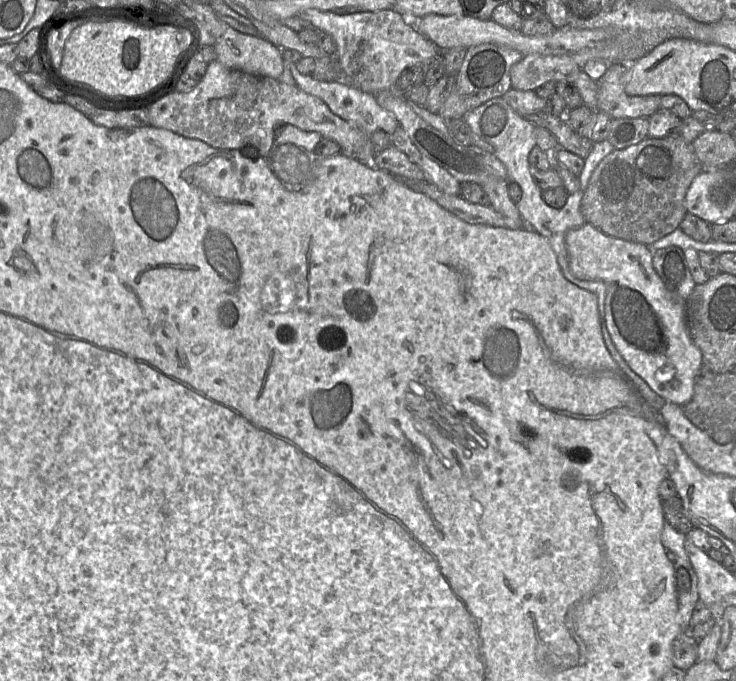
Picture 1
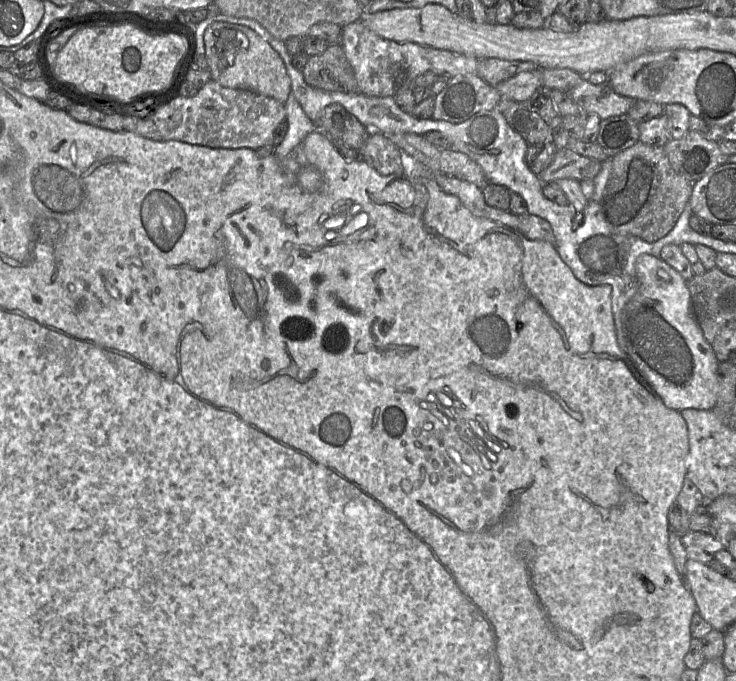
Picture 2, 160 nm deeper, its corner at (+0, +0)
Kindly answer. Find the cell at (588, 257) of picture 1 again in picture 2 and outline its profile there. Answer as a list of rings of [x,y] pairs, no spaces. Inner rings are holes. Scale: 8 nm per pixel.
[[[642,254],[637,258],[635,269],[639,288],[621,314],[630,359],[667,408],[679,412],[684,409],[713,409],[719,392],[718,365],[720,362],[698,323],[687,280],[660,257],[649,254]]]

